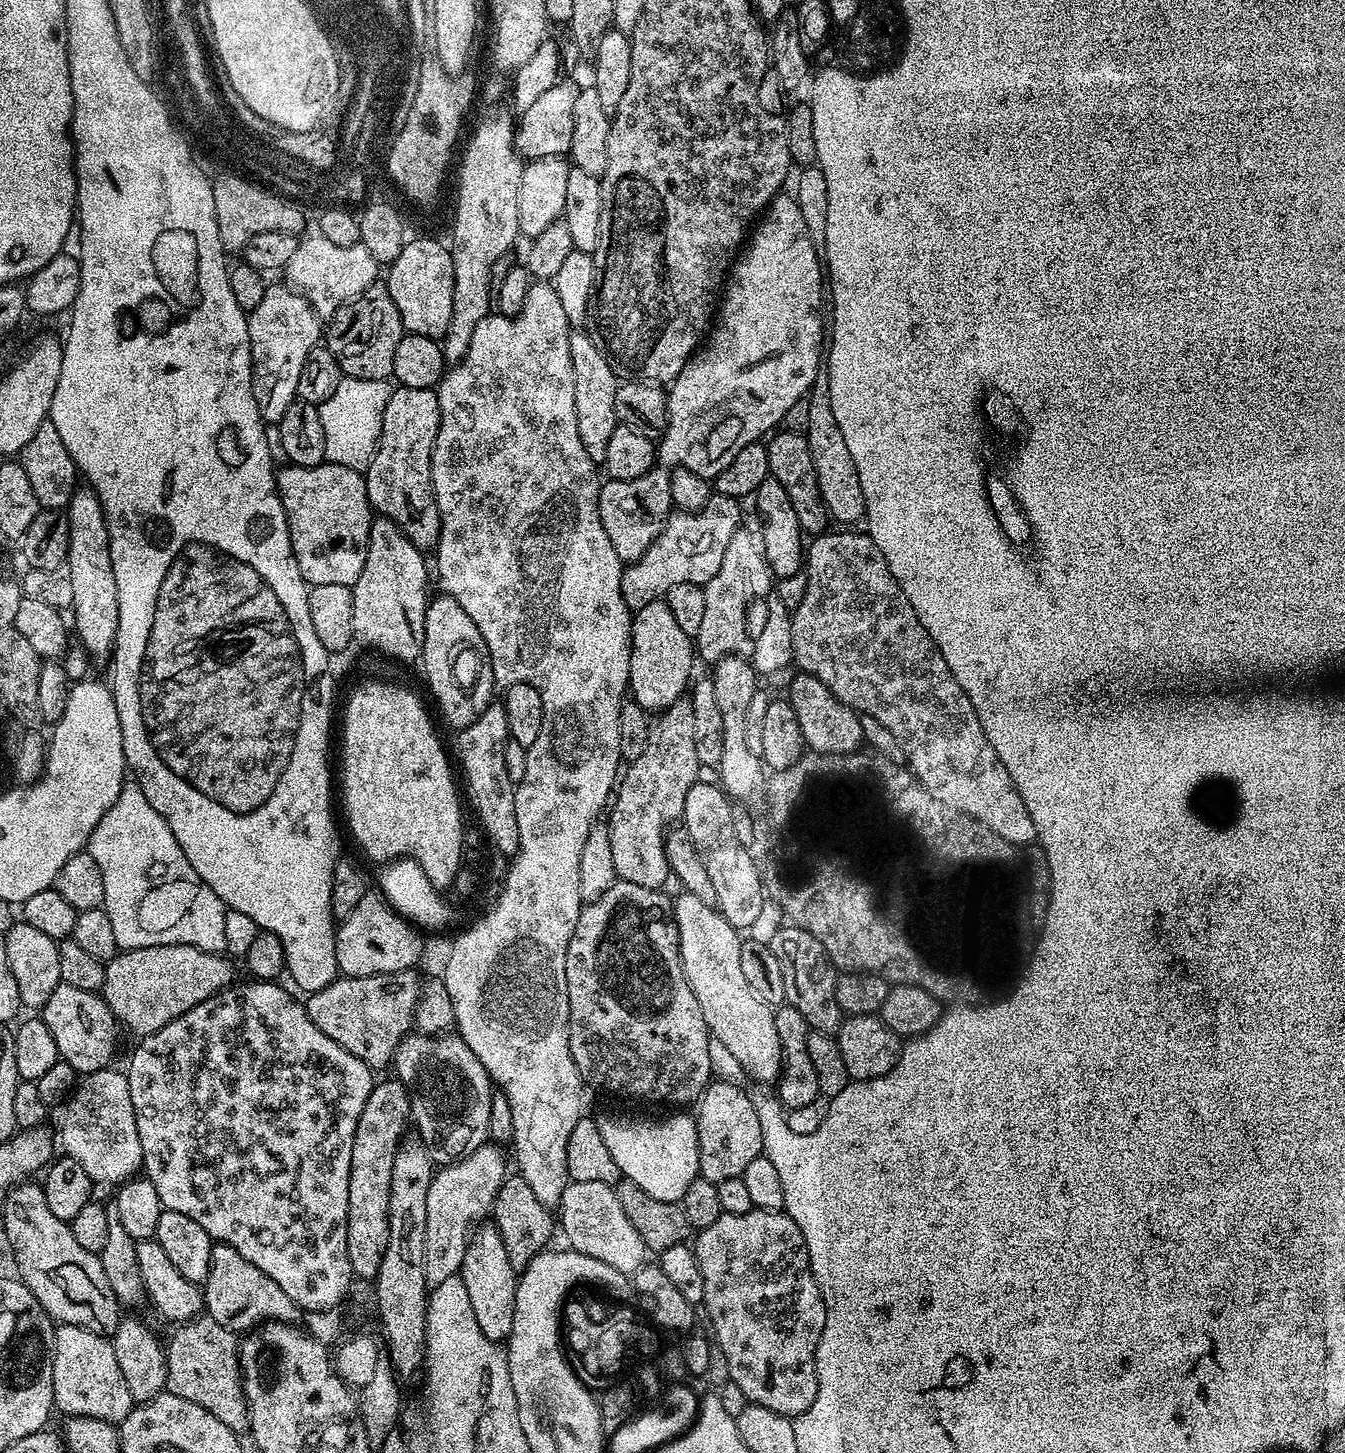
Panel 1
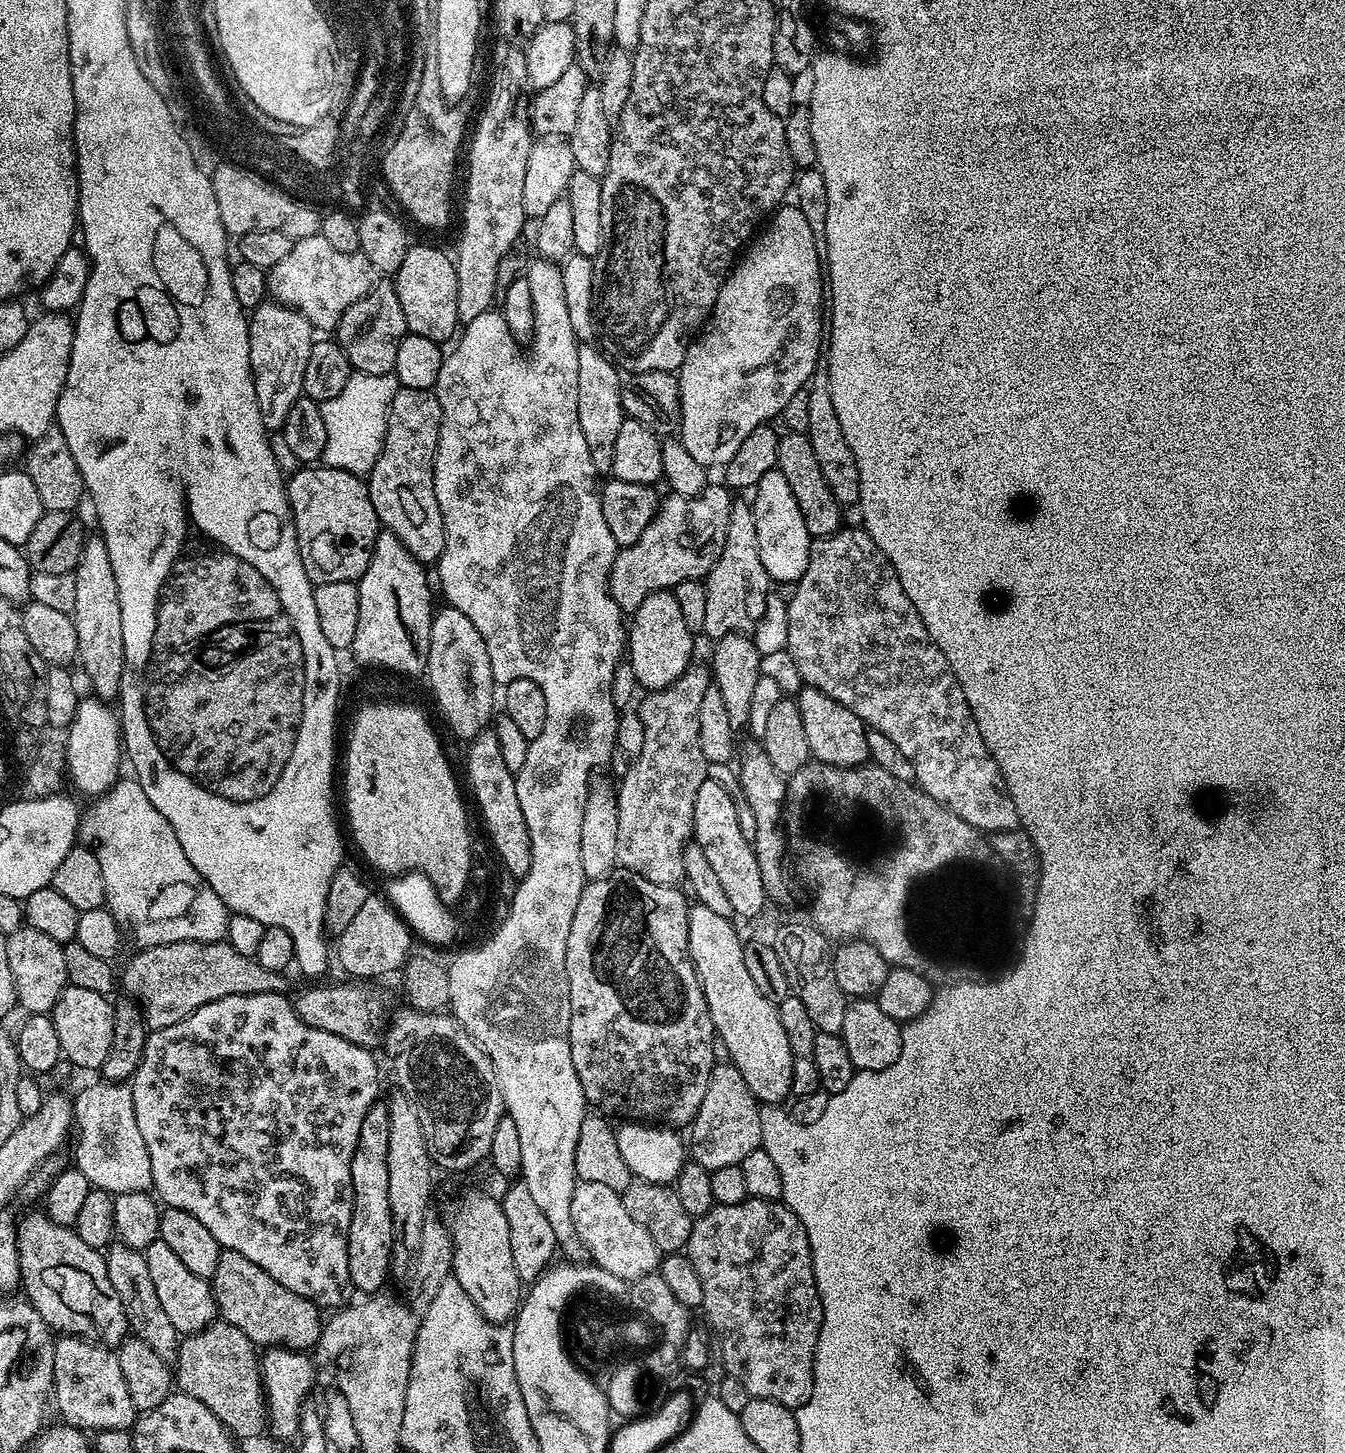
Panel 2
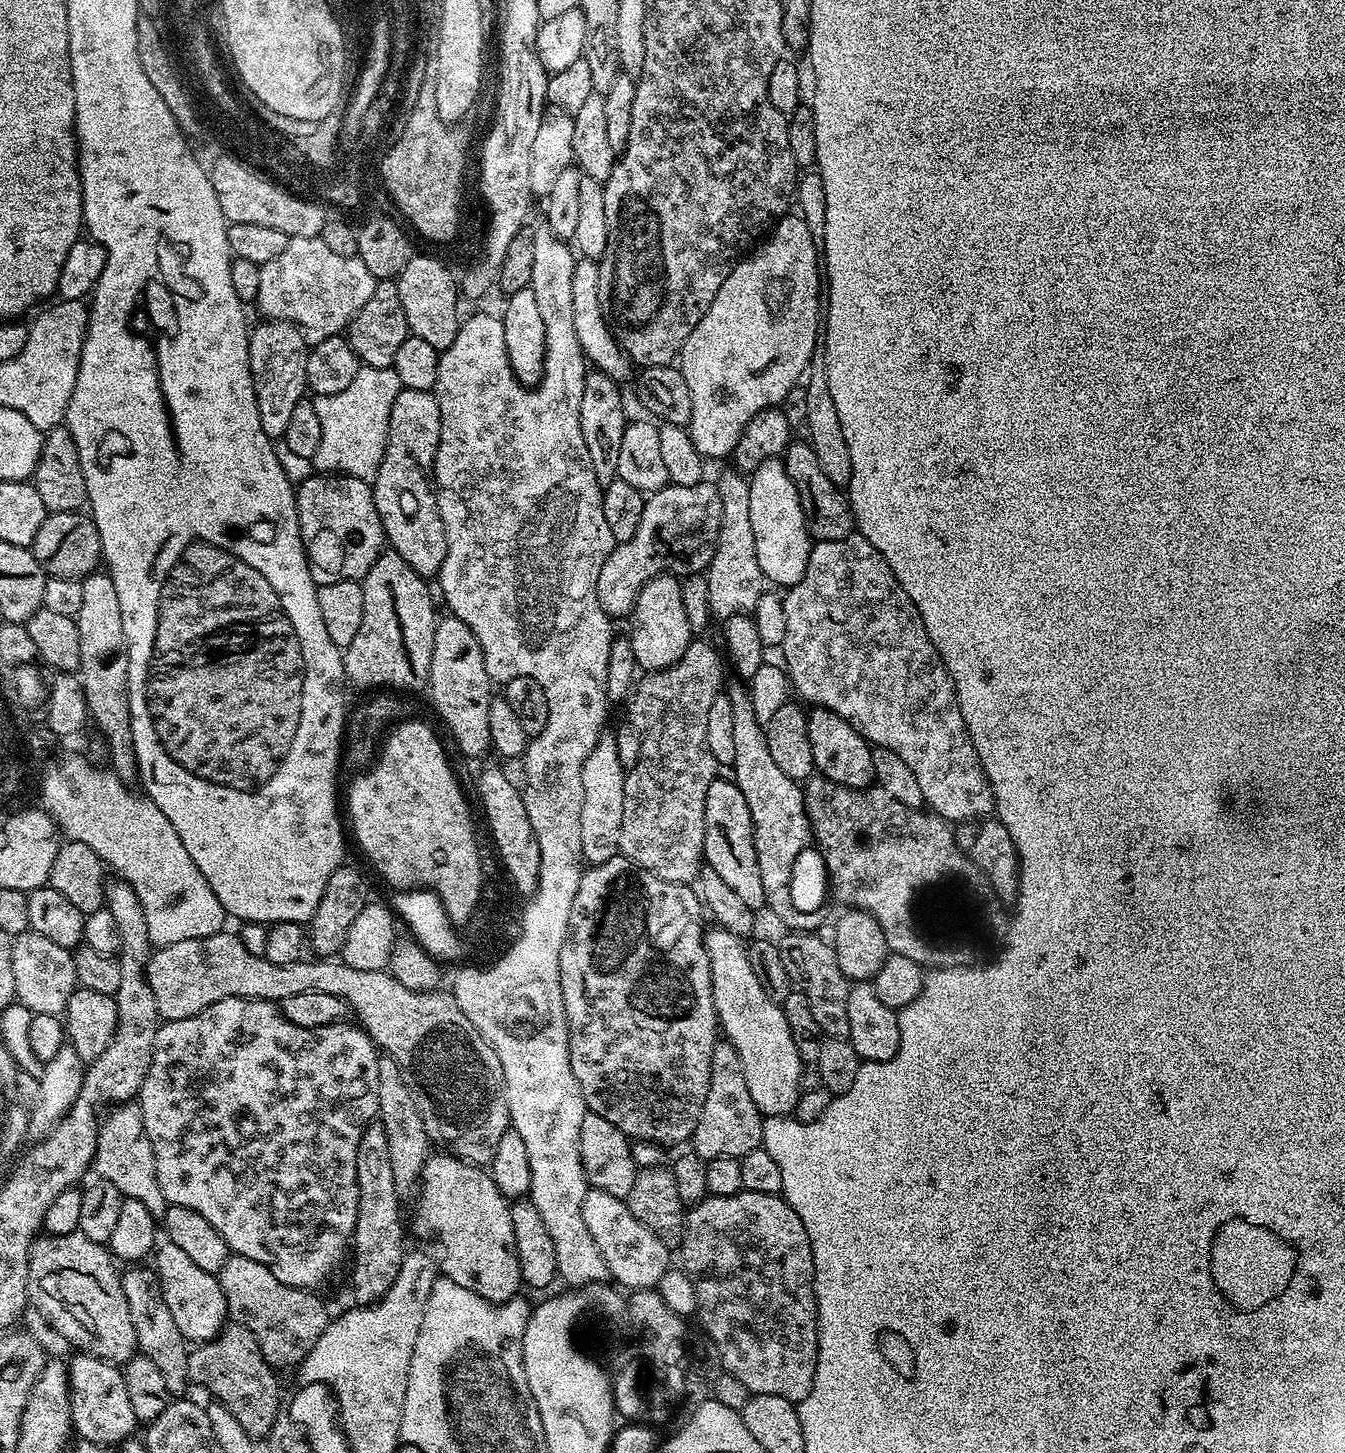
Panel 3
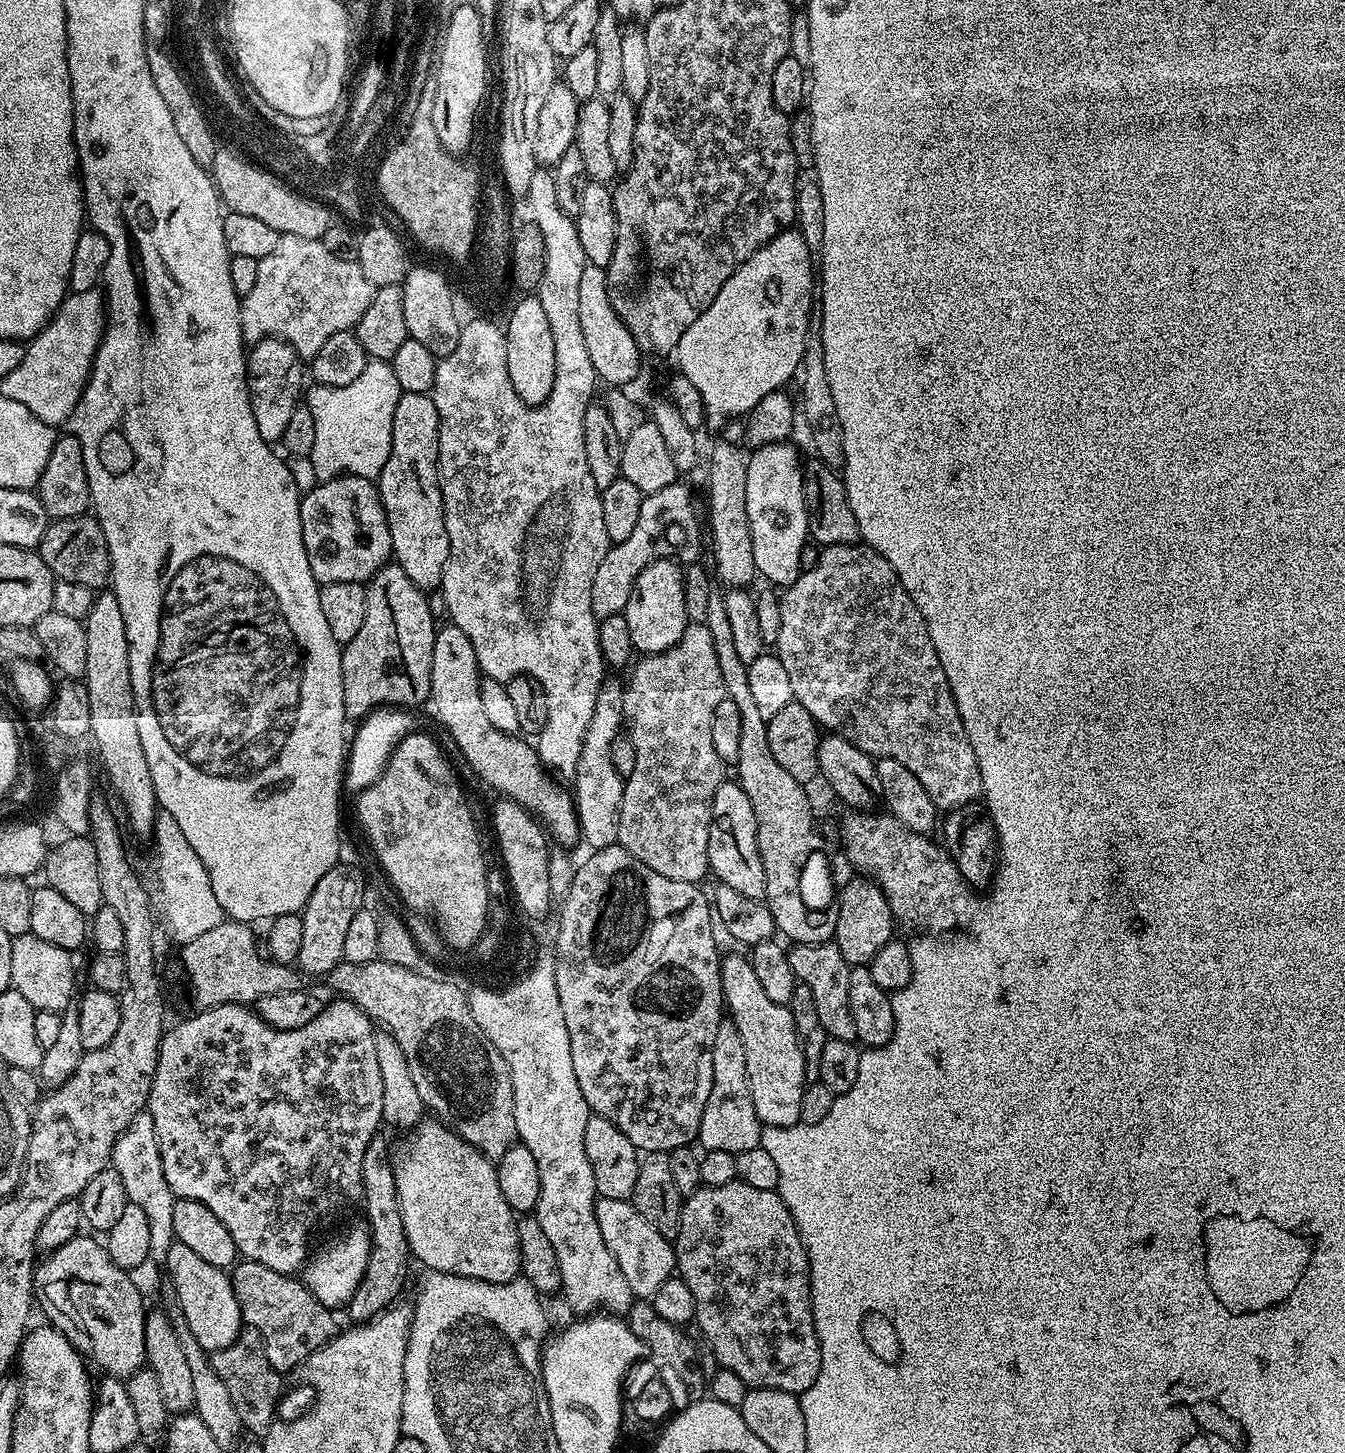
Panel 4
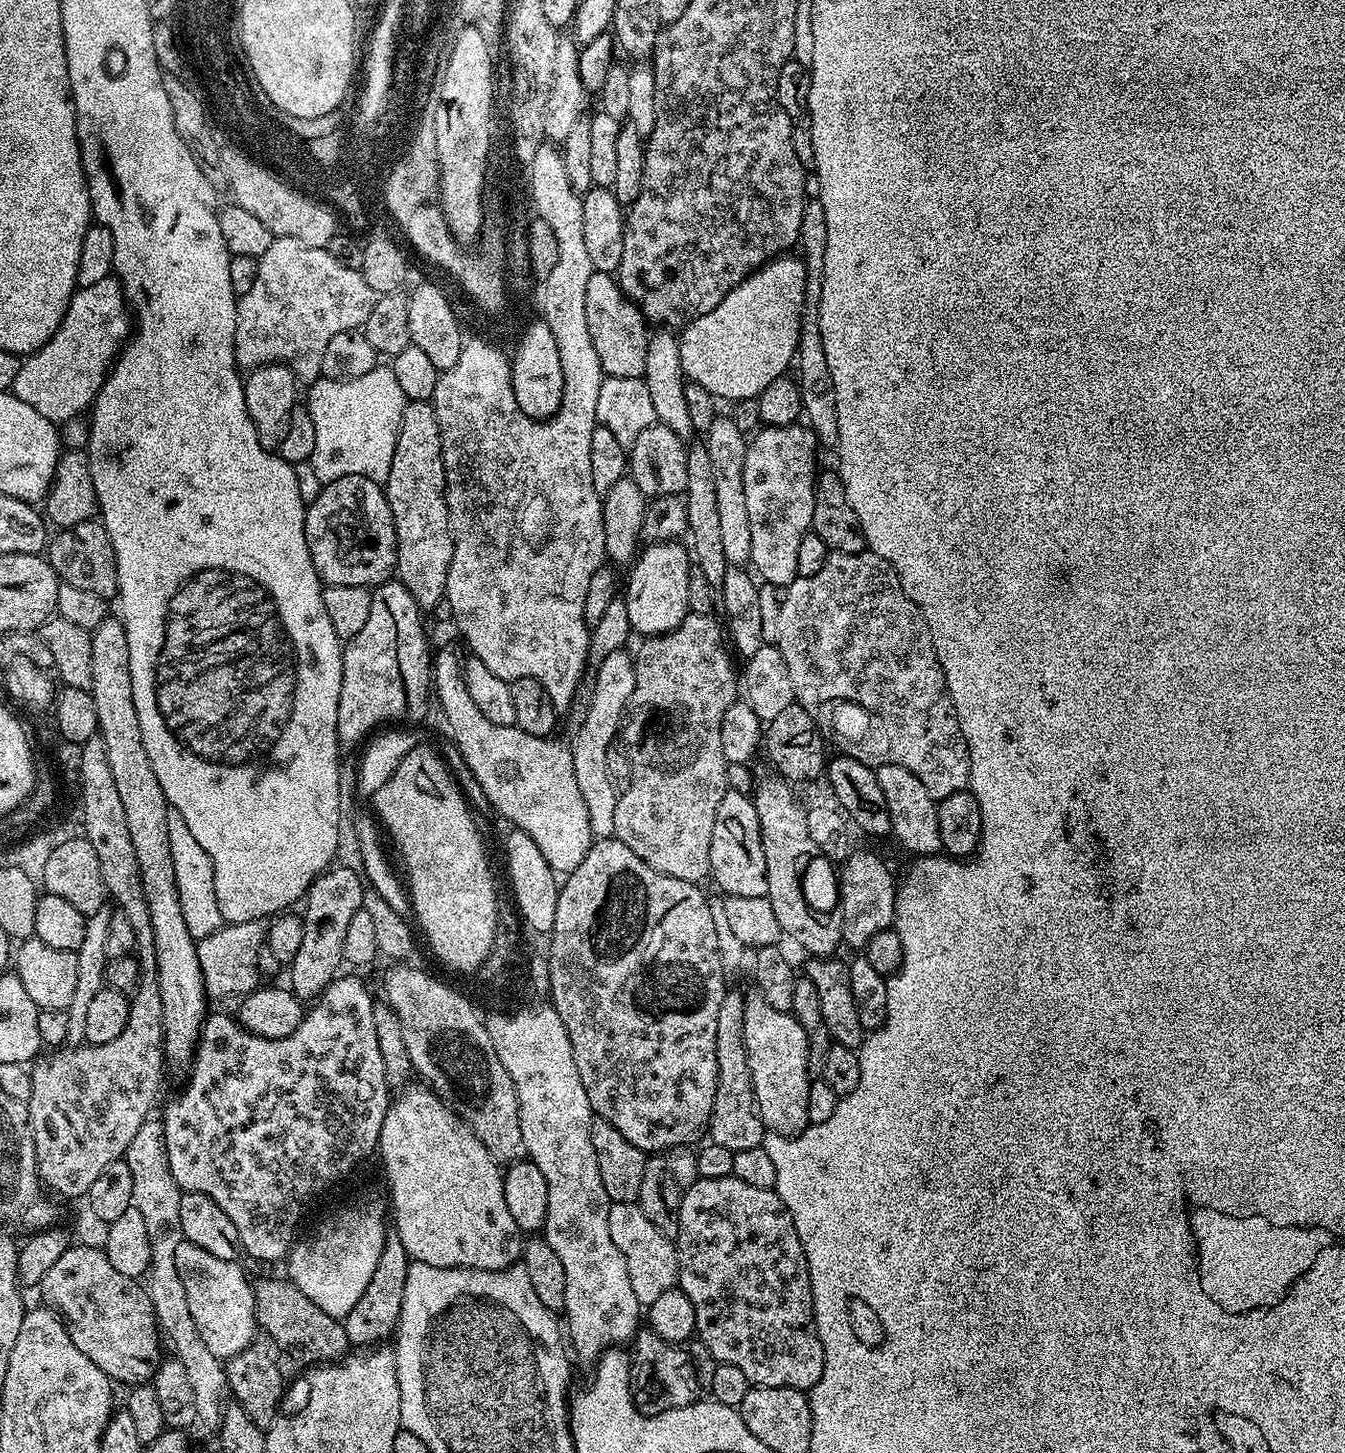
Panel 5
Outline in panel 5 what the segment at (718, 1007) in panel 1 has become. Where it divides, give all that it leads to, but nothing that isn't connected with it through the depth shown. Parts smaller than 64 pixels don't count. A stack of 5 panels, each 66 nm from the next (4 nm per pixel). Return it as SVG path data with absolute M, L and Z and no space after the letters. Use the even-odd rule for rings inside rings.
M758 994L745 995L744 1021L750 1078L765 1129L780 1136L805 1132L809 1126L807 1098L810 1095L806 1030L802 1030L791 1012L774 1010L774 1006Z

